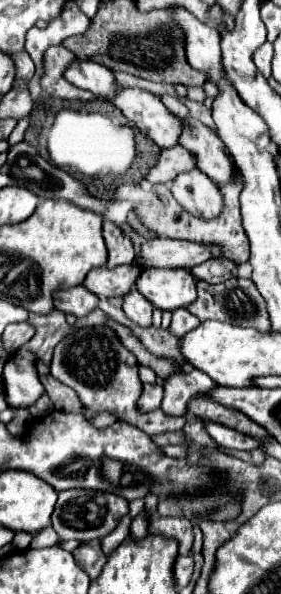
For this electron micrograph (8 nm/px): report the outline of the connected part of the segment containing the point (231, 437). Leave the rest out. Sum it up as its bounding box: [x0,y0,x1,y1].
[203,420,261,451]

